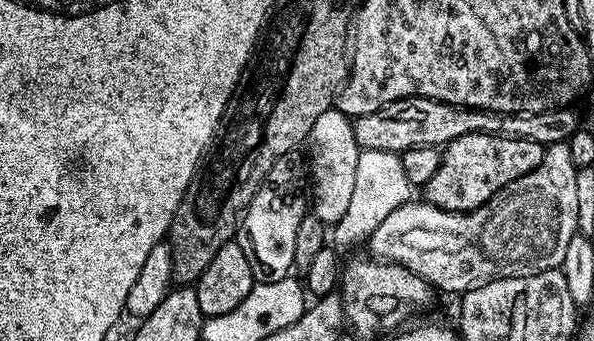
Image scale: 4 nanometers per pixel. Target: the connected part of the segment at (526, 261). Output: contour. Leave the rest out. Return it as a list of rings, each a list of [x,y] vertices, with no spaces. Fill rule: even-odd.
[[[568,142],[547,147],[542,164],[538,164],[534,172],[526,172],[526,176],[506,184],[506,188],[502,188],[489,202],[465,214],[443,210],[423,200],[409,200],[394,208],[394,212],[374,229],[366,241],[367,248],[372,249],[371,257],[397,262],[399,266],[405,266],[410,272],[422,276],[422,280],[426,280],[437,291],[445,290],[455,296],[462,296],[467,290],[499,278],[525,278],[560,268],[570,238],[578,233],[578,161],[570,147]]]

